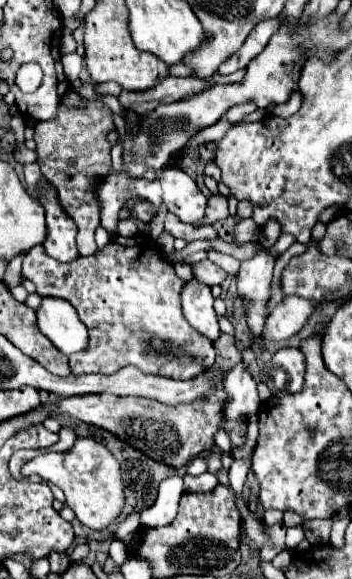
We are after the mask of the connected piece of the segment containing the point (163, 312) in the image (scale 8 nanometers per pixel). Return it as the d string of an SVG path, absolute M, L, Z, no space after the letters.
M119 235L103 251L71 263L55 261L41 245L27 253L23 273L35 283L37 293L69 301L89 331L89 349L75 359L69 357L71 373L113 375L125 365L135 365L145 373L193 379L213 365L215 347L183 317L181 289L185 281L177 277L173 265L157 259L157 251L157 245L145 235Z

